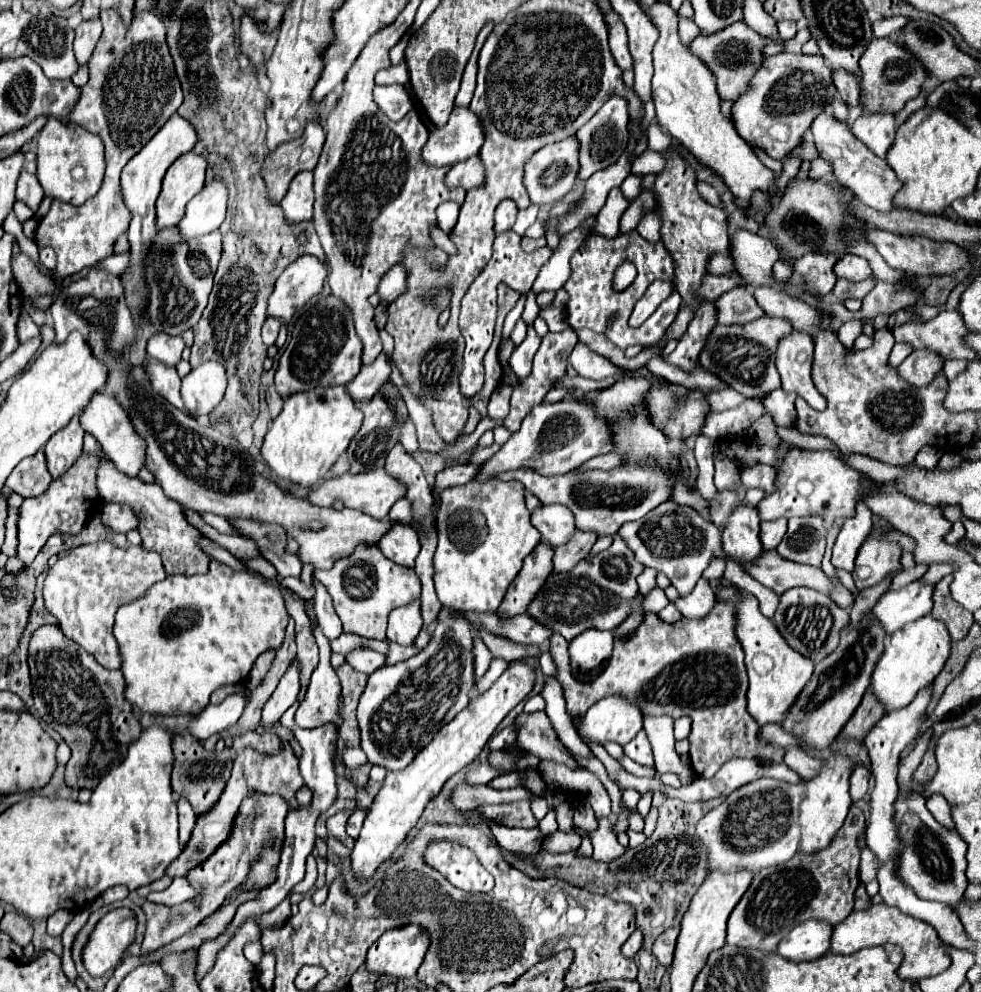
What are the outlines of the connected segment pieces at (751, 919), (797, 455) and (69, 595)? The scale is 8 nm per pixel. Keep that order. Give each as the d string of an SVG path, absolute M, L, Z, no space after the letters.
M851 807L849 815L827 849L811 855L797 853L793 859L761 869L727 921L727 943L735 947L751 947L775 951L779 941L799 923L807 919L841 923L851 911L855 889L859 885L859 847L857 835L865 829L865 817L859 807Z
M789 449L779 455L773 467L777 469L775 491L757 505L759 517L763 521L773 521L779 517L821 515L825 527L829 529L833 523L843 523L855 515L855 505L863 499L863 491L869 487L859 483L863 479L863 473L849 467L833 451Z
M109 541L81 545L49 569L43 585L45 609L57 619L65 637L91 653L99 665L105 669L121 669L121 655L113 637L115 613L121 605L133 601L165 577L159 553L145 551L141 545L129 545L127 549L115 547Z

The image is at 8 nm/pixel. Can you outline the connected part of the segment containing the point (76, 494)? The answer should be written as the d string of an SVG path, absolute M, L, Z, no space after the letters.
M83 453L73 467L63 473L59 479L53 479L45 495L25 499L19 515L19 559L29 565L41 551L41 547L47 543L47 539L55 533L79 533L85 525L87 517L91 515L93 507L99 505L99 493L95 487L95 471L99 467L99 457Z

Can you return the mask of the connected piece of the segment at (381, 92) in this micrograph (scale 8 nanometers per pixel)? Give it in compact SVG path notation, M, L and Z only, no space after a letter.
M389 85L389 87L375 87L375 103L379 105L379 109L391 119L391 121L399 121L407 115L409 109L413 109L413 101L409 97L409 93L405 91L405 87L401 85Z

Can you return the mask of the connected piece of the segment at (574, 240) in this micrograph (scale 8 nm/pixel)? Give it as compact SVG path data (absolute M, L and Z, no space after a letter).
M573 229L571 233L567 233L557 251L551 255L551 259L541 267L535 283L533 283L533 291L539 295L543 291L557 291L565 285L565 279L569 277L571 269L569 269L569 257L573 255L573 251L577 249L577 245L581 245L585 241L585 233L581 229Z

